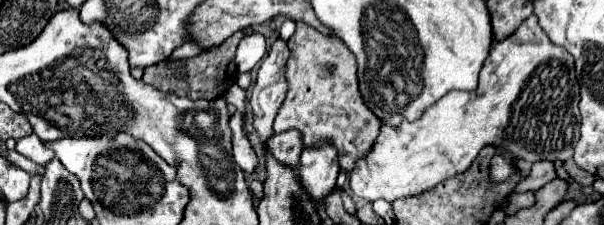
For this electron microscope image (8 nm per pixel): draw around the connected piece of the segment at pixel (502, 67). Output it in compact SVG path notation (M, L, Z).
M537 16L527 18L511 36L501 42L495 42L485 62L479 86L475 92L449 92L443 96L441 102L433 104L419 120L405 122L401 128L389 128L387 124L381 126L381 134L373 152L363 160L357 160L355 168L349 172L349 186L355 196L373 200L387 200L395 202L397 198L411 198L419 196L447 178L463 174L471 162L477 158L479 150L487 144L505 142L507 152L513 158L521 158L525 162L539 162L539 160L569 160L573 156L579 132L579 84L575 78L575 60L573 56L553 44L545 30L539 26Z

